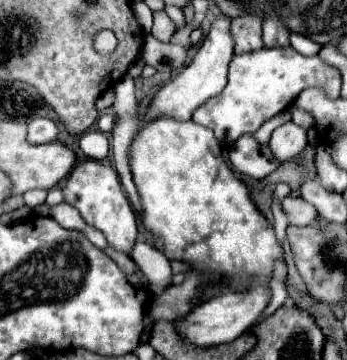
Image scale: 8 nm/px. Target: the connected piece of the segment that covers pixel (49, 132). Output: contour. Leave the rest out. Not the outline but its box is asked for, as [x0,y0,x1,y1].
[27,119,59,145]

